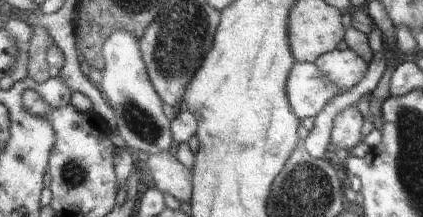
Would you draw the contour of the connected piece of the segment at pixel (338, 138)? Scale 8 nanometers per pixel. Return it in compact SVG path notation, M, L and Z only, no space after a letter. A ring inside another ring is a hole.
M357 106L346 108L335 117L331 142L347 151L361 142L361 114Z

